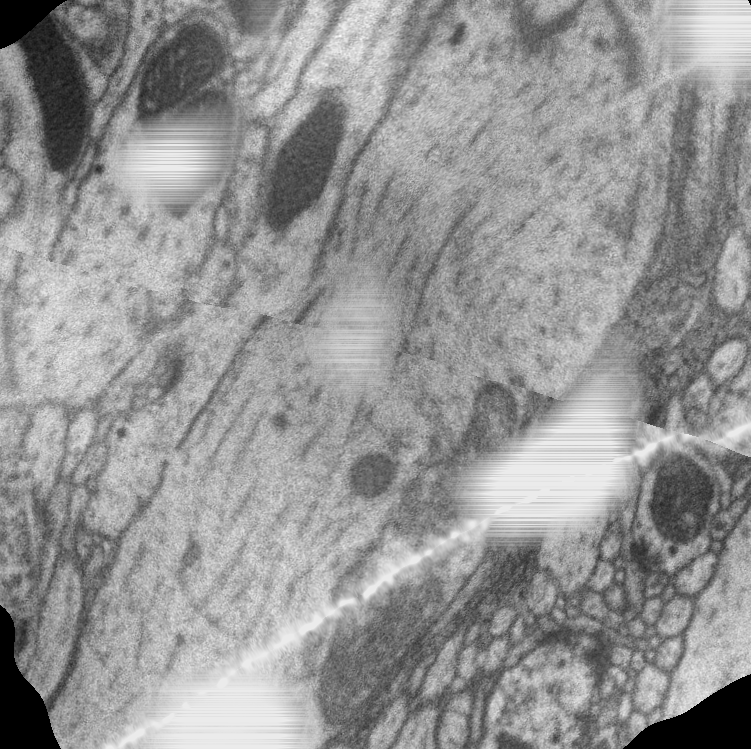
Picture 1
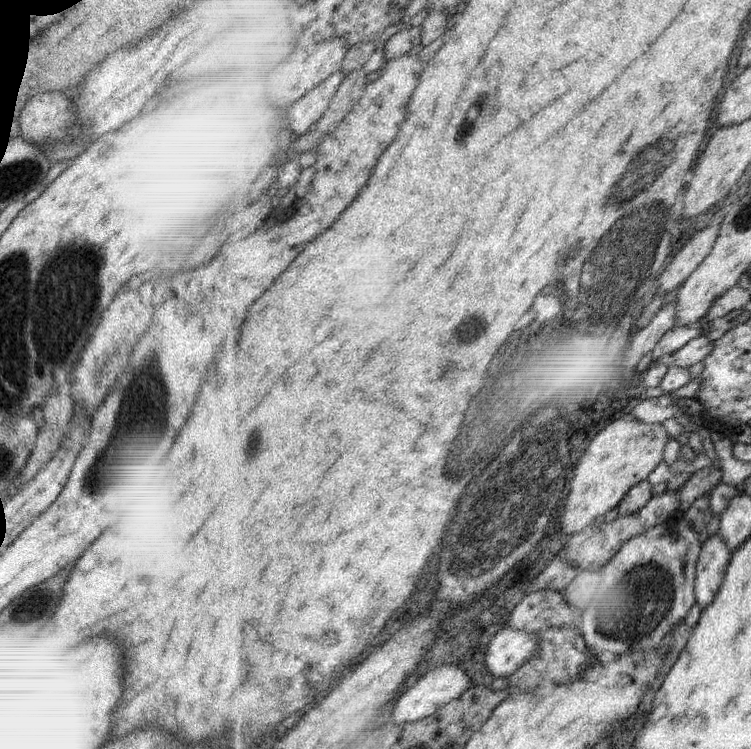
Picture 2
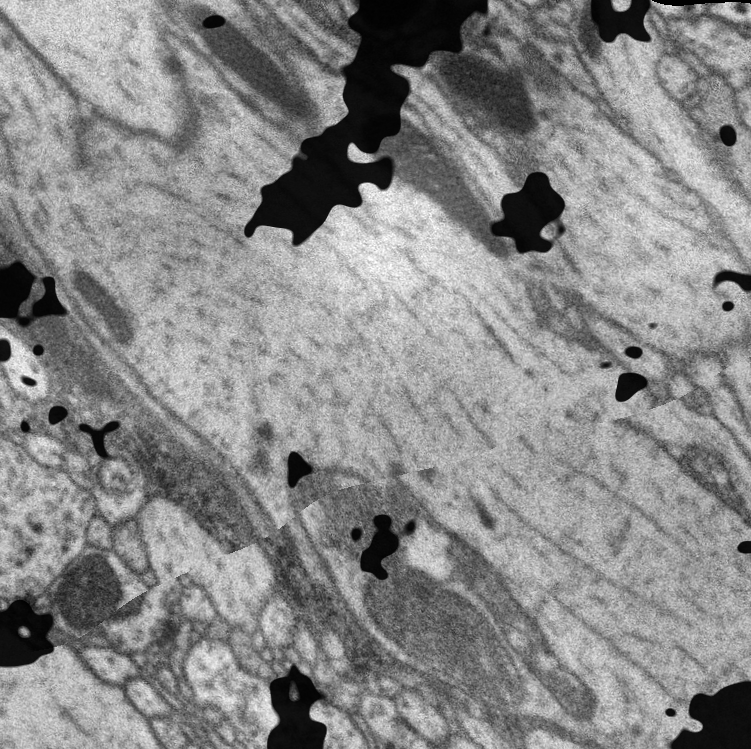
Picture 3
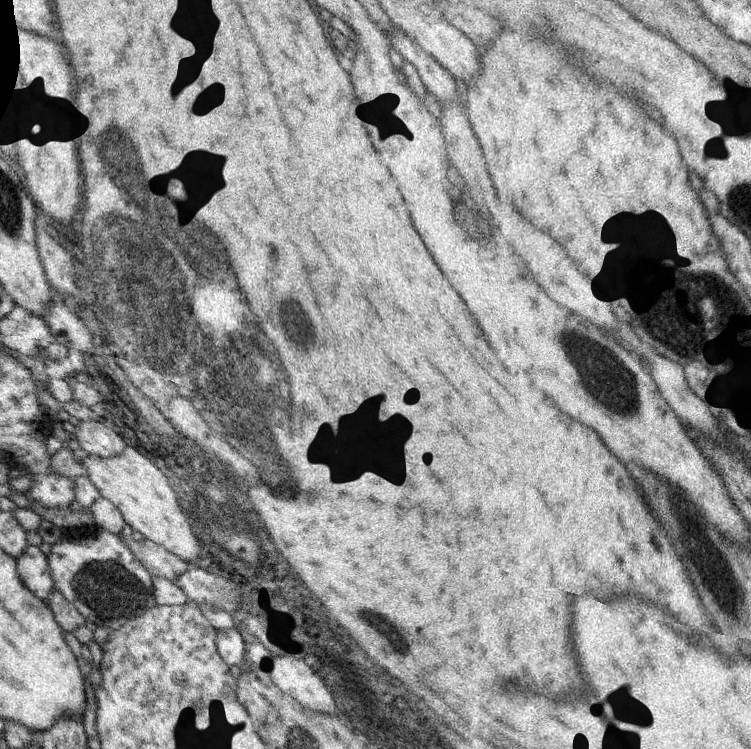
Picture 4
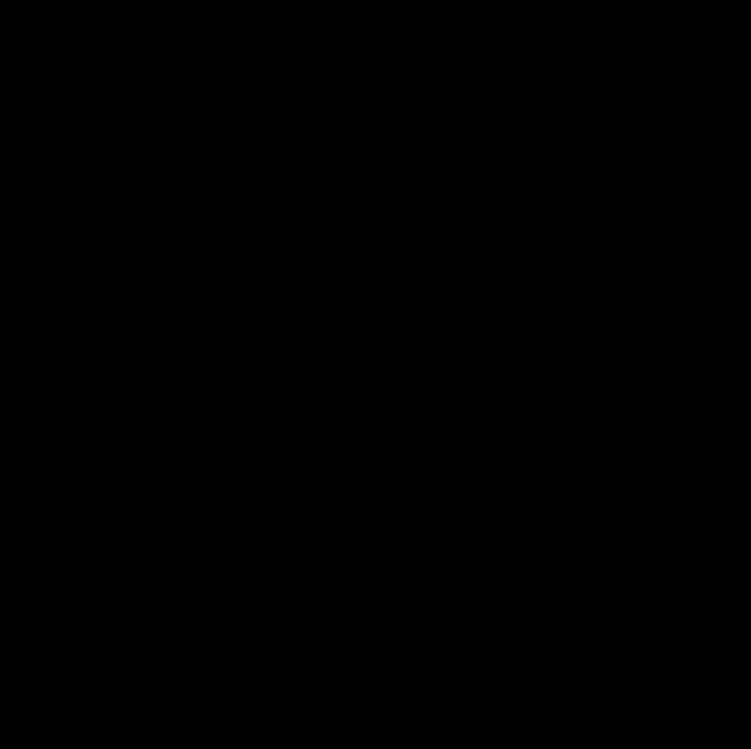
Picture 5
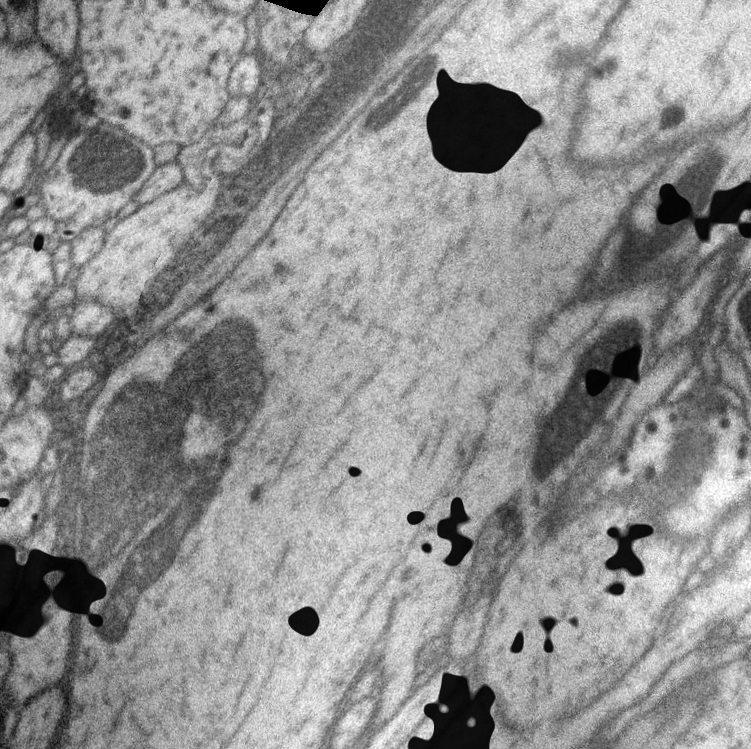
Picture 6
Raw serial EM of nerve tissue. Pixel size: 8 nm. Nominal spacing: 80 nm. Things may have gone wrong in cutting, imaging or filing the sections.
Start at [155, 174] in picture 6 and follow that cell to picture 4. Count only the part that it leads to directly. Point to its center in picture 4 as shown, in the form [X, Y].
[160, 564]

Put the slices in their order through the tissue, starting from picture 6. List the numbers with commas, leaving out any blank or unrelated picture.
6, 3, 4, 1, 2

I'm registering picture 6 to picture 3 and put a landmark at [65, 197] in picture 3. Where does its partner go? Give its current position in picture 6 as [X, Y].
[509, 33]

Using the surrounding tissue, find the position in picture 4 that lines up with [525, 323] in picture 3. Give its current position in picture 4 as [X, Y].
[453, 240]

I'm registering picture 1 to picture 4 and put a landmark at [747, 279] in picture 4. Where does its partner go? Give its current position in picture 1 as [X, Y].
[124, 87]

